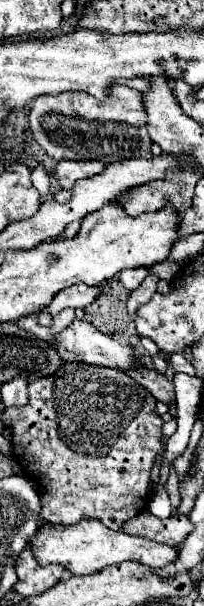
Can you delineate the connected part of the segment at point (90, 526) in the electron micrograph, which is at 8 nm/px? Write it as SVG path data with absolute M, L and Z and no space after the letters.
M85 518L79 524L73 526L59 526L59 524L41 524L41 530L37 534L37 538L33 538L31 542L33 554L37 556L37 562L41 566L45 564L63 564L69 572L73 574L93 574L99 572L107 566L113 564L121 564L125 560L133 560L133 562L141 562L147 566L157 568L165 568L167 564L177 560L177 548L167 546L167 544L159 544L141 536L131 536L125 532L115 532L109 530L107 526L103 526L99 520L93 518Z

